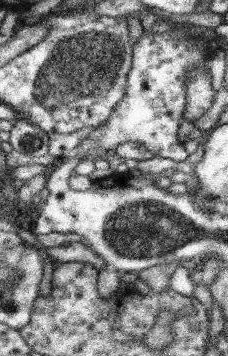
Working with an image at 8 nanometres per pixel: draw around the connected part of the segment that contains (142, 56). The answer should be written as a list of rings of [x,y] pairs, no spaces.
[[[143,32],[143,36],[139,38],[139,42],[137,44],[132,44],[132,66],[130,70],[130,74],[128,75],[128,87],[125,92],[124,99],[121,100],[119,104],[117,104],[115,110],[112,112],[112,116],[109,116],[109,119],[106,120],[105,123],[102,123],[99,127],[96,127],[96,130],[93,130],[79,146],[77,146],[76,154],[79,156],[85,155],[85,151],[89,149],[89,147],[95,147],[95,149],[99,149],[101,152],[107,152],[108,150],[117,150],[117,146],[122,146],[125,142],[129,141],[131,144],[143,143],[145,148],[149,149],[149,151],[153,151],[155,156],[160,156],[163,158],[170,158],[171,160],[175,160],[175,162],[185,162],[188,160],[189,154],[185,147],[179,143],[179,136],[177,135],[177,130],[181,124],[181,118],[184,116],[184,111],[187,110],[188,98],[187,98],[187,89],[184,88],[185,83],[185,73],[187,73],[187,67],[193,67],[193,65],[197,65],[197,63],[205,63],[205,67],[207,66],[207,61],[211,58],[211,52],[205,52],[205,50],[201,50],[196,45],[197,37],[189,38],[189,40],[185,40],[185,38],[179,38],[175,36],[173,32],[155,32],[155,34],[151,34],[151,32]]]

